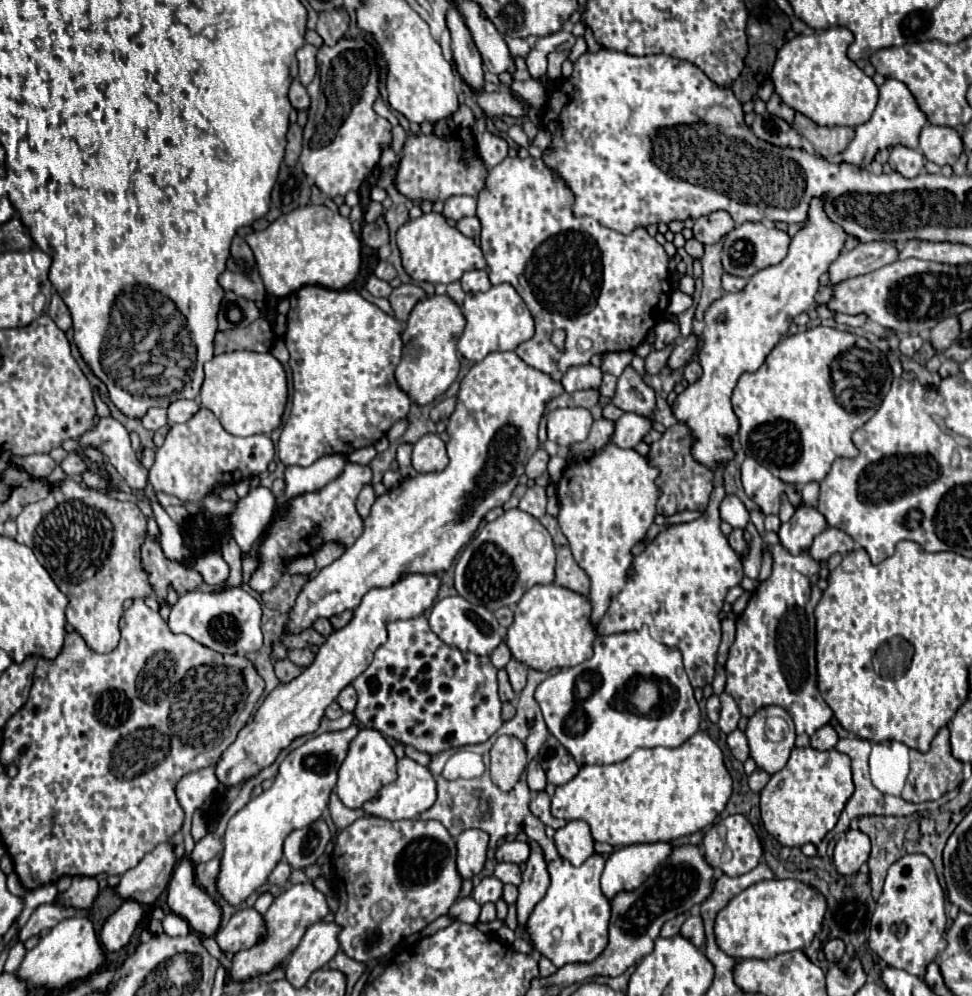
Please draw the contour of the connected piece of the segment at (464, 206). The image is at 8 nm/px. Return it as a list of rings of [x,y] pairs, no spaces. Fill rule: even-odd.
[[[457,195],[457,197],[449,197],[445,201],[443,215],[453,219],[453,221],[459,221],[461,217],[475,215],[475,209],[477,209],[477,199],[475,197],[471,197],[471,195]]]

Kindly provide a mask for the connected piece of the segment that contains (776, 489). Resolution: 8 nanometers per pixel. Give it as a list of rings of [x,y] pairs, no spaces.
[[[747,457],[741,465],[741,479],[743,479],[743,489],[747,497],[759,505],[763,515],[779,513],[781,495],[787,495],[793,507],[801,505],[801,493],[797,491],[795,485],[787,485],[779,481],[751,457]]]

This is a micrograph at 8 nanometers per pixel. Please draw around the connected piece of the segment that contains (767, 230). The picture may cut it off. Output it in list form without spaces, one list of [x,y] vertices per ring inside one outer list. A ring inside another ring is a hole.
[[[751,221],[743,223],[735,227],[723,241],[723,253],[721,253],[723,271],[735,277],[751,277],[761,269],[781,263],[789,251],[789,243],[791,237],[777,227],[765,227],[765,223],[751,223]]]

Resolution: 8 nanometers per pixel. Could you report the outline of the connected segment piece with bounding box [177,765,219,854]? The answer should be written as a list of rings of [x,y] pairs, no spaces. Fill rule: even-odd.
[[[209,765],[209,767],[203,767],[203,769],[195,771],[195,773],[189,773],[177,785],[177,797],[179,797],[179,803],[185,811],[185,820],[180,831],[180,838],[184,838],[186,854],[189,854],[195,846],[190,831],[193,813],[197,809],[201,809],[203,803],[219,789],[219,779],[215,775],[215,767],[217,765]]]

